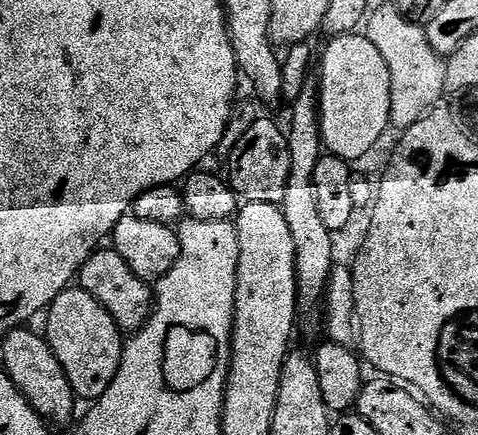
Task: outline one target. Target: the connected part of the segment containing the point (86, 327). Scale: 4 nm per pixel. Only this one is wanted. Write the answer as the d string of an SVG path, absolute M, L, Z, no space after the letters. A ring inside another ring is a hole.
M71 288L56 296L45 318L44 337L50 343L56 360L60 360L60 368L64 368L75 395L79 399L89 400L104 396L120 368L124 349L123 331L119 330L116 320L112 320L104 304L100 304L100 300L84 289Z

